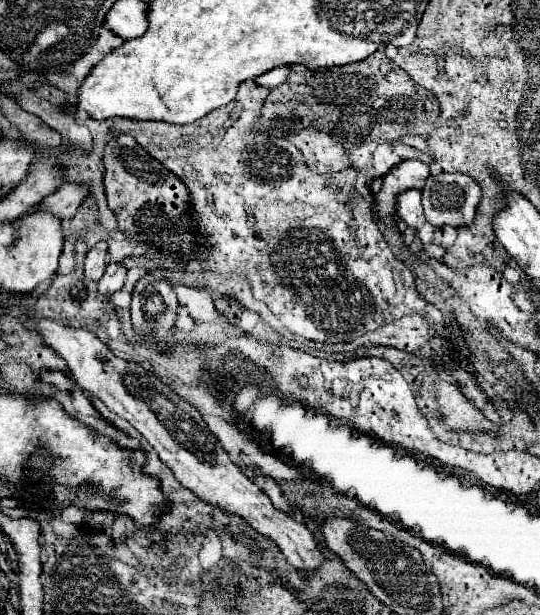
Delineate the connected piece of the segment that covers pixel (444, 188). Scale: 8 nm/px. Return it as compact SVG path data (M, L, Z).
M442 172L438 176L428 176L424 188L422 188L422 206L426 214L426 222L430 222L434 228L442 226L454 226L454 228L464 228L474 222L476 208L482 200L482 188L480 184L462 172Z

